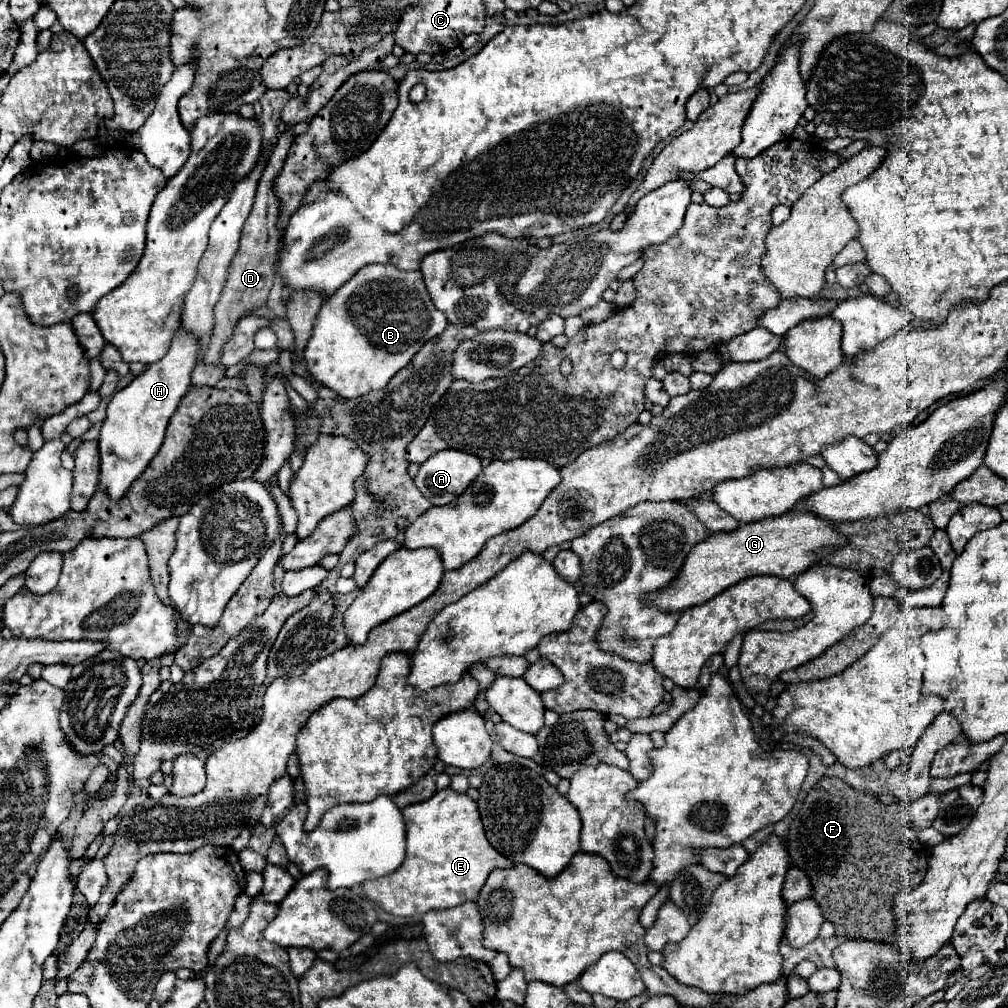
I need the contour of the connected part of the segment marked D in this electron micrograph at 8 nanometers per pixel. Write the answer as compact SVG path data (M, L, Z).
M285 132L279 136L279 142L269 158L269 164L261 176L259 188L257 188L257 196L255 196L255 204L253 210L243 226L243 236L241 236L241 244L239 250L229 266L229 274L227 274L227 284L223 288L221 300L215 306L215 332L211 338L211 344L205 348L203 352L203 362L215 364L221 358L221 350L223 344L227 342L227 338L233 334L235 324L239 322L239 318L243 316L243 312L247 312L249 308L259 308L267 302L267 294L273 286L273 278L275 278L275 262L277 262L277 252L279 252L279 230L277 230L277 216L279 216L279 202L277 196L273 194L273 178L281 172L281 166L287 158L289 146L293 142L293 134Z

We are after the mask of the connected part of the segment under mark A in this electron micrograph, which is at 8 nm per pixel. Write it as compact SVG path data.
M441 450L429 462L423 462L415 486L433 506L445 506L461 496L481 474L481 460L467 452Z

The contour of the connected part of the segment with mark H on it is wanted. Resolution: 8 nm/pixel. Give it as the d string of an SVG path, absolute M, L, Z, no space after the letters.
M179 326L173 334L167 354L157 362L149 364L143 374L135 376L129 386L115 392L109 406L107 418L99 436L101 450L101 478L99 488L107 490L111 500L117 500L133 484L137 476L143 474L151 458L157 454L165 438L165 428L169 418L177 410L181 398L191 386L191 372L201 354L201 342L195 334Z

